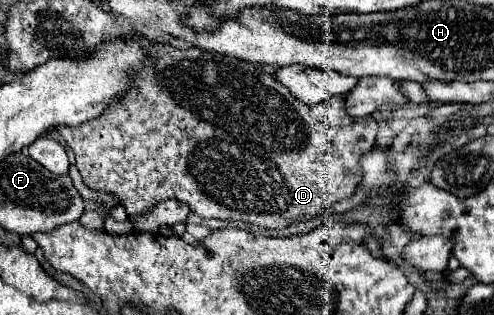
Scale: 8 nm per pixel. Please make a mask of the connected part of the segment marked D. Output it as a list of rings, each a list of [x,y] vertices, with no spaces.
[[[139,36],[141,46],[147,52],[147,60],[139,64],[139,68],[133,72],[133,82],[129,90],[117,100],[107,106],[107,112],[99,114],[97,118],[83,122],[75,128],[69,128],[69,134],[61,134],[67,142],[67,146],[75,152],[77,170],[83,176],[83,182],[93,190],[105,190],[113,192],[119,202],[127,208],[129,216],[137,216],[141,212],[147,212],[155,204],[163,200],[179,200],[191,208],[201,218],[217,218],[217,220],[229,220],[229,222],[243,222],[243,224],[255,224],[259,228],[287,228],[295,222],[303,222],[313,218],[319,210],[329,208],[337,200],[343,200],[351,196],[359,184],[359,158],[361,154],[369,152],[375,146],[375,134],[377,134],[377,122],[367,118],[351,118],[343,106],[341,96],[331,96],[315,106],[305,106],[303,102],[295,100],[291,92],[273,80],[271,74],[263,72],[257,64],[241,62],[237,58],[219,56],[211,52],[203,52],[199,48],[175,48],[171,44],[157,44],[143,36]]]

